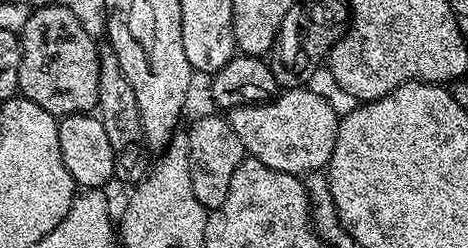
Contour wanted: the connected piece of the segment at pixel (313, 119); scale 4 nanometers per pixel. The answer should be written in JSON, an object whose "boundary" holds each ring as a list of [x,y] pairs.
{"boundary":[[[308,88],[278,93],[272,102],[260,102],[258,106],[237,106],[228,111],[227,117],[231,128],[235,128],[235,136],[239,136],[239,144],[243,144],[246,155],[279,172],[306,176],[324,171],[331,160],[331,152],[335,152],[339,116],[333,111],[331,104],[323,100],[323,96],[315,96],[315,92]]]}

